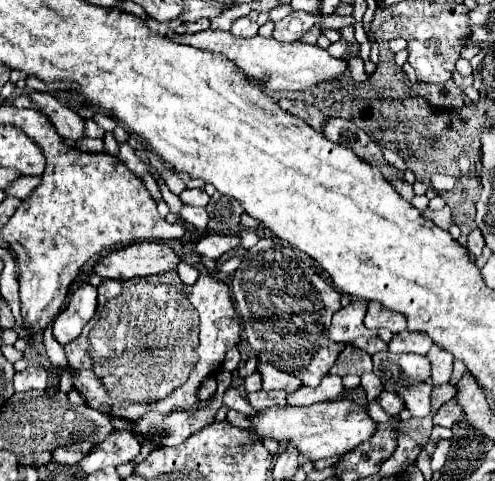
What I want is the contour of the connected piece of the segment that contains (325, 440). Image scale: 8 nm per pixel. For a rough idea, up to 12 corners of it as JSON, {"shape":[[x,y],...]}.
{"shape":[[352,400],[266,408],[260,438],[306,460],[344,456],[376,422]]}

